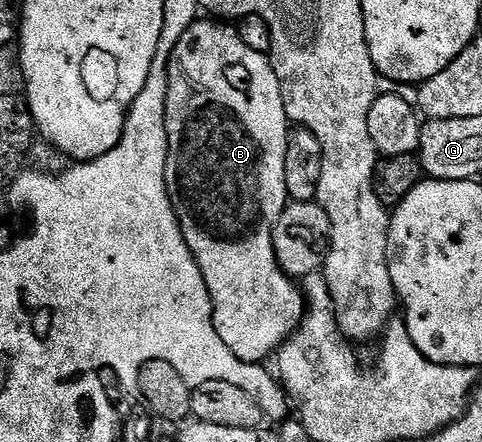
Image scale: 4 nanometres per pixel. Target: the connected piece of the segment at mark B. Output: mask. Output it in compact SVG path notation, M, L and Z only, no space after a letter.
M208 17L197 18L196 22L190 25L190 29L186 29L186 33L182 33L182 37L178 37L178 45L174 45L174 53L168 62L168 92L166 93L166 137L168 138L168 156L166 157L166 187L170 193L170 201L174 213L180 222L182 229L182 237L186 241L186 245L190 245L190 253L194 253L194 261L198 261L198 269L202 269L202 277L206 281L206 289L212 298L212 324L218 333L218 337L222 337L222 345L226 345L230 349L230 353L234 353L234 357L238 357L247 363L263 364L264 359L270 360L279 352L281 344L287 342L289 338L295 333L297 328L303 322L306 314L306 296L298 286L297 280L292 276L287 275L285 271L278 265L276 254L274 253L274 225L278 225L278 217L282 217L285 207L288 206L290 200L288 198L288 190L286 189L286 149L288 148L288 136L290 134L290 124L288 121L288 114L284 108L282 101L282 89L278 77L272 68L272 60L268 55L258 53L254 49L250 49L250 45L246 45L246 41L242 41L239 30L235 26L229 25L224 21L213 21Z

